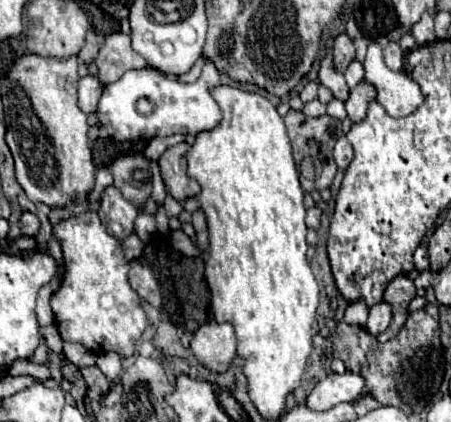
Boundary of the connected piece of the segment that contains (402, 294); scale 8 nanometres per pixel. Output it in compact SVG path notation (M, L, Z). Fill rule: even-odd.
M398 274L396 278L392 278L392 282L388 282L386 290L384 290L384 300L390 302L394 306L394 318L390 322L390 326L380 334L376 336L378 342L386 342L390 338L394 338L400 328L404 326L406 322L406 310L408 310L408 304L410 300L416 296L416 288L414 288L414 282L408 280L404 274Z

